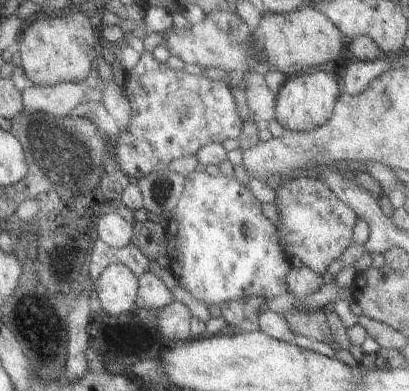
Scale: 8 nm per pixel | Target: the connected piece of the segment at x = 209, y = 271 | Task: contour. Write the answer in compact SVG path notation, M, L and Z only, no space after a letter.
M192 171L184 176L183 194L170 210L166 228L163 228L162 244L175 284L208 306L246 296L272 299L284 294L287 291L285 276L290 268L289 260L280 248L275 225L262 215L260 205L261 202L250 193L246 178L241 174L232 177L218 173L212 176L206 171Z

